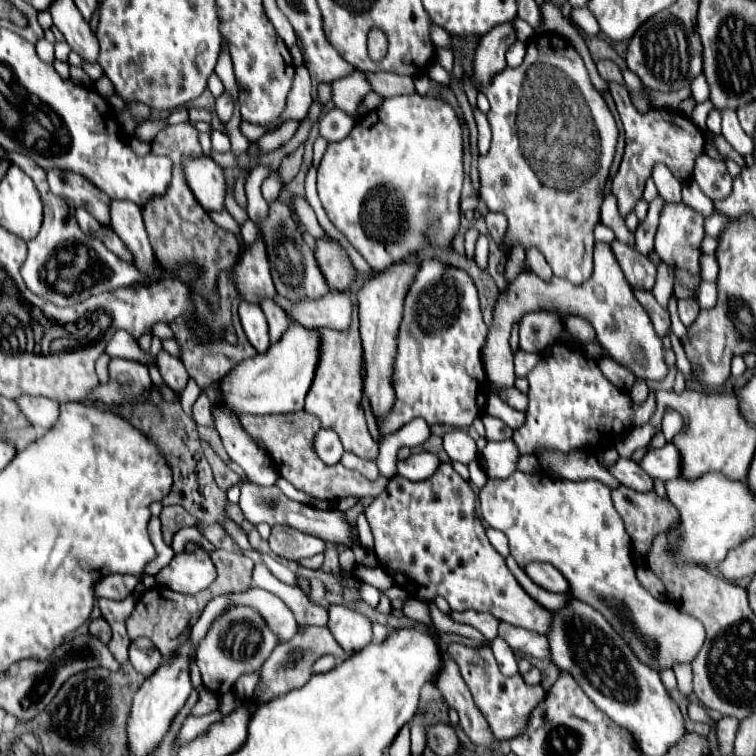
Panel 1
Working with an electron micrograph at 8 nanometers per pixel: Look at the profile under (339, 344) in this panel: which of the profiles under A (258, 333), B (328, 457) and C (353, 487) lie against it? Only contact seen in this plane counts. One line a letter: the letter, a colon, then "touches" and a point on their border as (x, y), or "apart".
A: apart
B: touches (337, 436)
C: touches (315, 416)

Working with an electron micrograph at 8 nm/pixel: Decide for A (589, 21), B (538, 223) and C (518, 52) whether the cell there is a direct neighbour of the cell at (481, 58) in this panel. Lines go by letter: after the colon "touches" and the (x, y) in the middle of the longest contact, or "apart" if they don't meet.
A: apart
B: touches (492, 76)
C: touches (507, 51)

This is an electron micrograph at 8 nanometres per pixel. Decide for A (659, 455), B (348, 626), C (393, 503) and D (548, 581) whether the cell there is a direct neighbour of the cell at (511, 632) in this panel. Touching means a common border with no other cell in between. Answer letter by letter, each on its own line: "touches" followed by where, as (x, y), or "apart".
A: apart
B: apart
C: touches (523, 627)
D: apart

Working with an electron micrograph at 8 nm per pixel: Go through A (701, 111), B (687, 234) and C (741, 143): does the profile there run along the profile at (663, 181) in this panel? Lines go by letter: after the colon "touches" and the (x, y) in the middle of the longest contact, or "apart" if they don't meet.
A: apart
B: touches (673, 202)
C: apart

